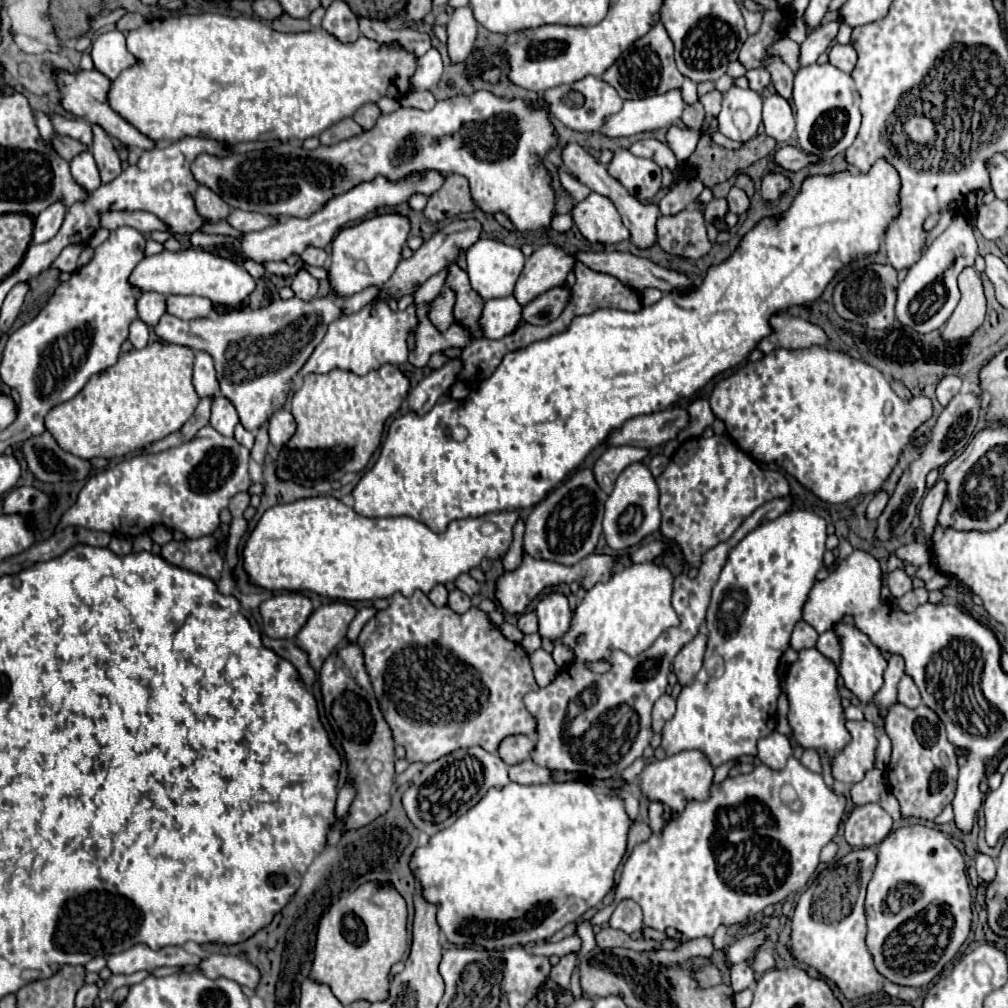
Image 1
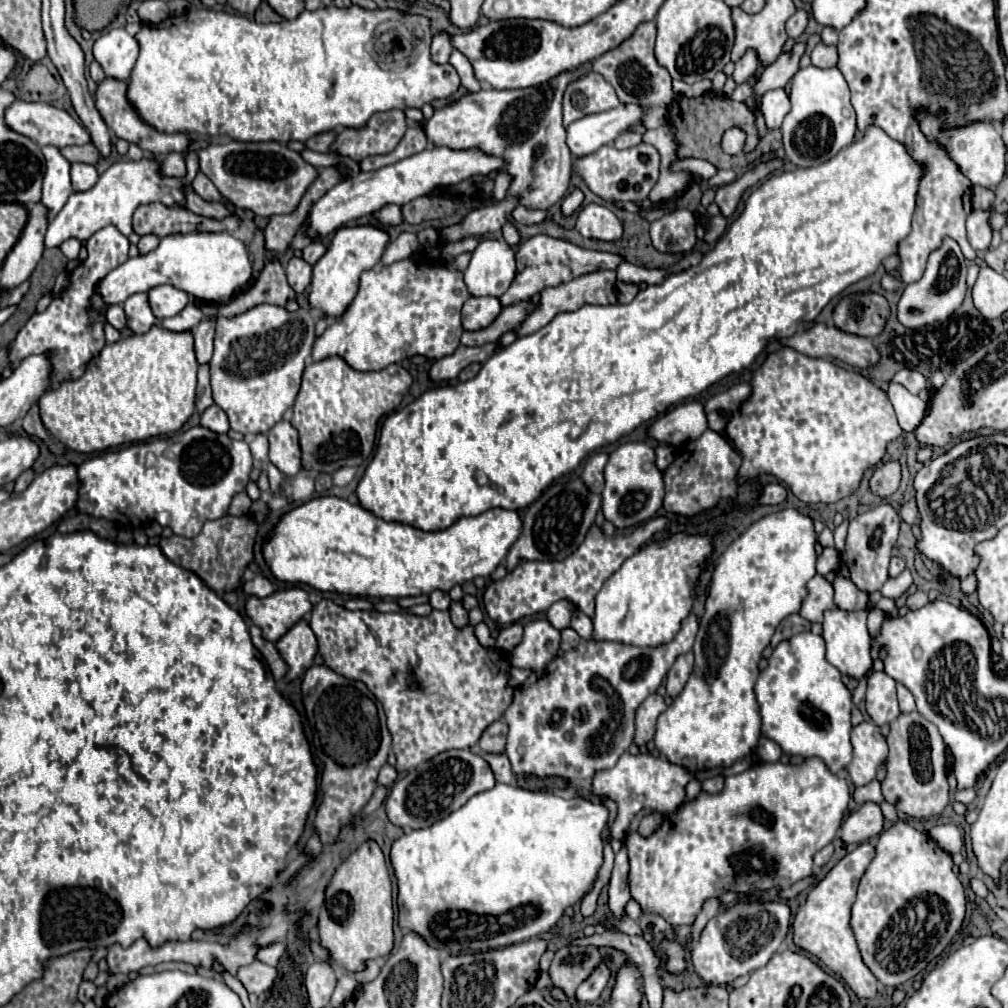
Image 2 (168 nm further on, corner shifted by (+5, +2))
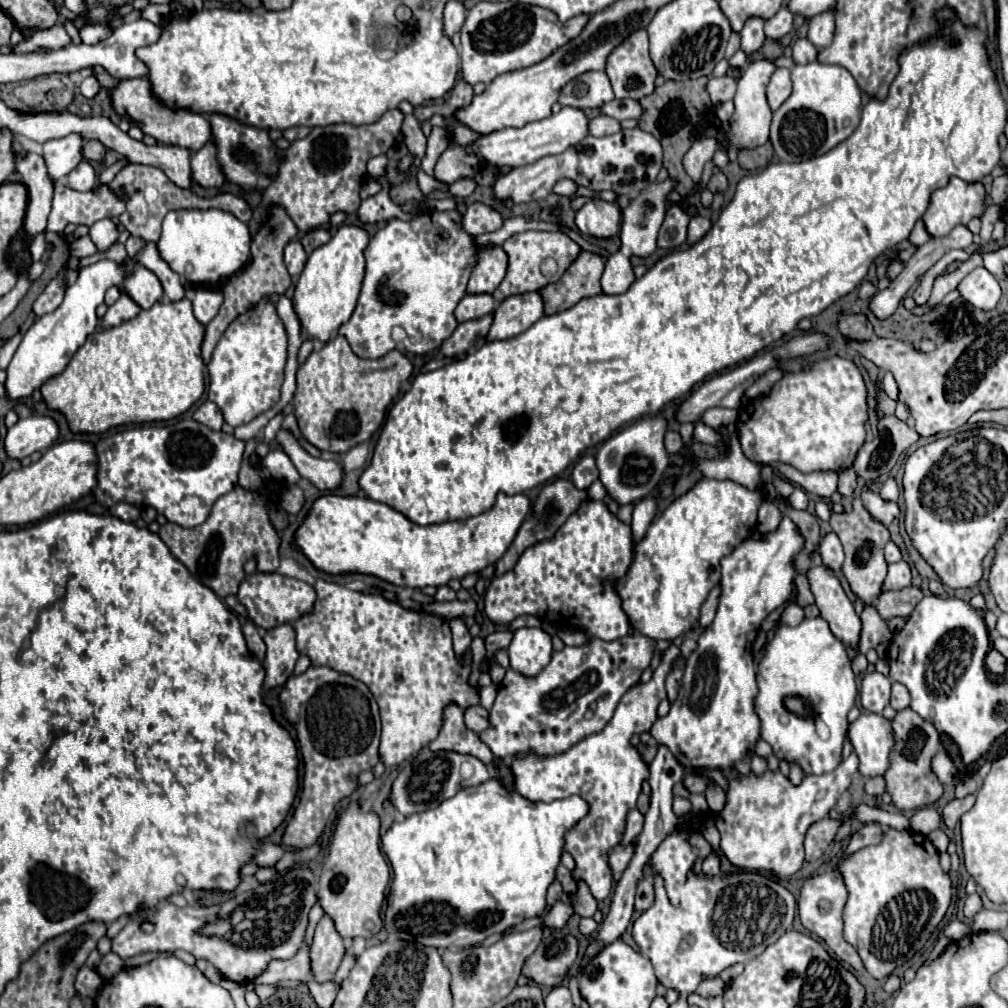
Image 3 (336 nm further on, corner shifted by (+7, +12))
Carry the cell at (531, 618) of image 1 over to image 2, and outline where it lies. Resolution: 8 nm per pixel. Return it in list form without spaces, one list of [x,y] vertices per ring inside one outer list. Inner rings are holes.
[[[512,623],[512,625],[504,627],[496,639],[496,647],[504,649],[504,651],[512,651],[522,641],[522,633],[524,633],[522,623]]]

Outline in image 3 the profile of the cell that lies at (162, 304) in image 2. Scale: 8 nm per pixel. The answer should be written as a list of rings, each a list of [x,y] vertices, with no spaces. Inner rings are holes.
[[[136,265],[122,281],[122,291],[140,307],[150,309],[154,303],[164,299],[164,289],[158,277],[142,265]]]

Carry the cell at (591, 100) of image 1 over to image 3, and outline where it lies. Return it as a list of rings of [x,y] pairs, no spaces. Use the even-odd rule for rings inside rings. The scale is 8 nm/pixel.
[[[588,71],[572,79],[560,91],[558,101],[568,107],[586,109],[586,107],[602,107],[614,99],[608,75],[604,71]]]

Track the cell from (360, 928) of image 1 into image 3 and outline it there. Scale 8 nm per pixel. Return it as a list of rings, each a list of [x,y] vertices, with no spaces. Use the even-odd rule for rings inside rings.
[[[358,801],[348,803],[340,813],[328,855],[320,873],[318,897],[322,909],[334,919],[336,931],[344,939],[372,937],[382,929],[380,907],[390,883],[390,869],[380,851],[380,819],[374,811],[364,811]]]

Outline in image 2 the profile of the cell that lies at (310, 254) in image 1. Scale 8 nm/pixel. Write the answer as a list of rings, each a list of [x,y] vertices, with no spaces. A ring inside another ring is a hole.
[[[310,243],[310,245],[306,245],[304,249],[302,249],[302,259],[304,261],[308,261],[310,265],[316,265],[316,261],[322,257],[326,253],[326,247],[322,245],[322,243]]]

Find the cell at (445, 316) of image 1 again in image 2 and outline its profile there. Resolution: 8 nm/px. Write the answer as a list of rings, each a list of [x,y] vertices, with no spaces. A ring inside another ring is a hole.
[[[414,257],[382,267],[380,271],[364,271],[360,277],[360,289],[346,309],[344,315],[336,317],[326,331],[314,343],[314,361],[324,361],[328,357],[342,357],[356,371],[380,371],[392,363],[400,363],[408,355],[426,355],[428,359],[440,359],[452,355],[460,345],[464,333],[460,323],[460,311],[470,297],[460,271],[450,271],[444,265],[422,263]]]

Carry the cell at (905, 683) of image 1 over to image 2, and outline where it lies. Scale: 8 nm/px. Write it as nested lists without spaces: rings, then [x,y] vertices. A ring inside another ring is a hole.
[[[898,685],[898,703],[900,703],[900,711],[902,713],[910,713],[910,711],[916,709],[914,697],[912,697],[912,693],[904,685]]]

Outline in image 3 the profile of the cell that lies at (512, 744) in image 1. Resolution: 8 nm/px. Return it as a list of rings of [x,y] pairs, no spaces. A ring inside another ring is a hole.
[[[472,705],[464,711],[464,723],[474,733],[480,733],[488,727],[488,711],[482,705]]]

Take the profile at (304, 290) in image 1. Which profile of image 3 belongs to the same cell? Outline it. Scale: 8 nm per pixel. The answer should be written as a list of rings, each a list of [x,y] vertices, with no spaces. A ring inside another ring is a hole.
[[[290,241],[284,249],[284,263],[288,267],[288,273],[292,275],[292,279],[298,279],[298,275],[302,273],[304,265],[306,265],[306,253],[300,241]]]

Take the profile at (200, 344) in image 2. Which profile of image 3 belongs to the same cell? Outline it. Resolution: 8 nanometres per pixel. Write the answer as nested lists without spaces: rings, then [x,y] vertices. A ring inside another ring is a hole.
[[[196,289],[194,293],[194,299],[192,299],[192,305],[194,305],[194,315],[200,323],[208,325],[214,315],[218,313],[220,305],[222,305],[224,297],[222,297],[222,291],[220,289]]]

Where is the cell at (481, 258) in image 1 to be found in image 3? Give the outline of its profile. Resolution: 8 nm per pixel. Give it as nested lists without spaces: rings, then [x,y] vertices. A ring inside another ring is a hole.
[[[502,247],[480,251],[480,259],[476,269],[468,281],[468,293],[494,293],[494,289],[502,283],[508,267],[508,255]]]

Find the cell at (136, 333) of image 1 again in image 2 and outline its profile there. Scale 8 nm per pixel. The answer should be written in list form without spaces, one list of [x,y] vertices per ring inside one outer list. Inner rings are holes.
[[[110,305],[110,309],[106,311],[106,319],[118,331],[126,329],[126,313],[124,313],[124,309],[120,305]]]

